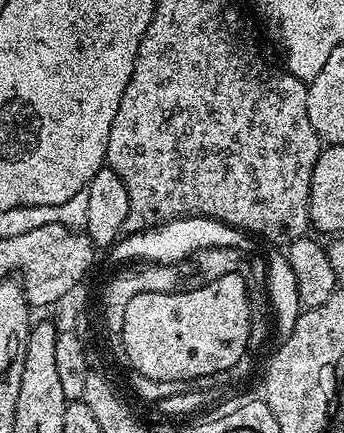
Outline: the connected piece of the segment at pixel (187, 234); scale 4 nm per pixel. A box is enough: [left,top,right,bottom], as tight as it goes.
[109,216,254,266]

